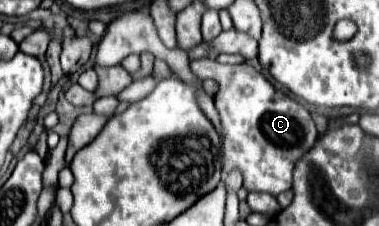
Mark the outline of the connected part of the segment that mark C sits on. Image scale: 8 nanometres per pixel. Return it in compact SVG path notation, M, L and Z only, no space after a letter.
M205 57L191 61L191 71L197 77L213 79L219 85L219 91L215 95L215 107L219 111L225 131L225 171L229 173L233 167L241 169L243 185L247 191L279 195L291 189L291 175L297 159L307 153L317 139L317 127L309 111L295 99L275 89L249 63L219 65L217 61Z

